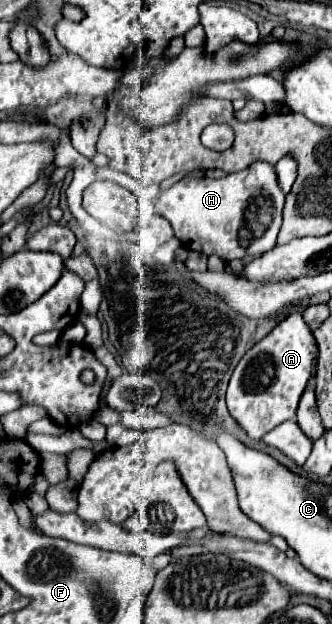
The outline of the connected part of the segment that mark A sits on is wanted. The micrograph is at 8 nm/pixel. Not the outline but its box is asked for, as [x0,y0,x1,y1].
[226,313,316,439]

